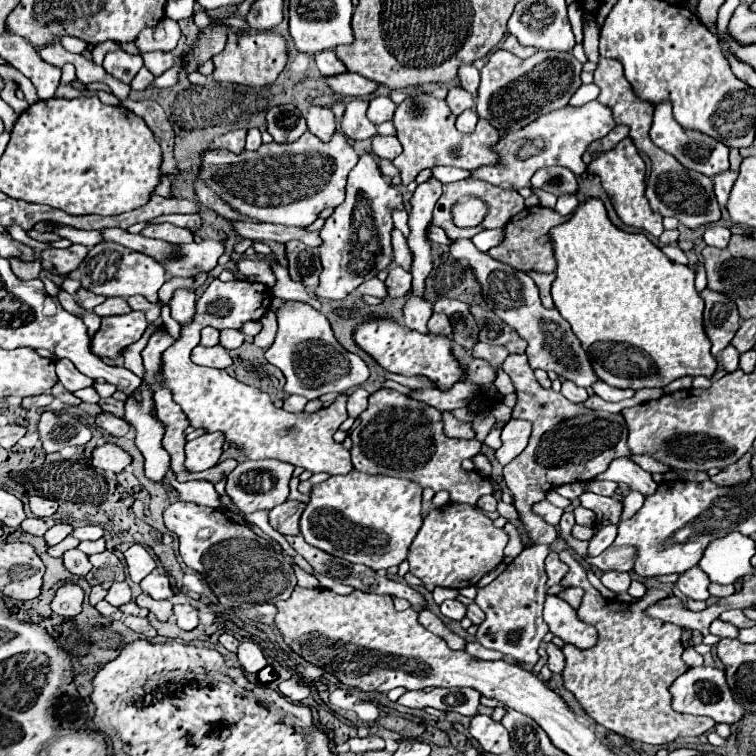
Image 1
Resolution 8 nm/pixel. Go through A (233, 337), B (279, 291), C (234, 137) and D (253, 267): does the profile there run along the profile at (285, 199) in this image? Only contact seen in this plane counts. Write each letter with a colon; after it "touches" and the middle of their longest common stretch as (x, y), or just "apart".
A: apart
B: apart
C: touches (225, 149)
D: apart

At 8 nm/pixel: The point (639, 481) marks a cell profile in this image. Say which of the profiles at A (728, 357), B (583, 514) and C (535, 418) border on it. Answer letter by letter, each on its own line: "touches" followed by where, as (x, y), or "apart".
A: apart
B: apart
C: touches (629, 458)

